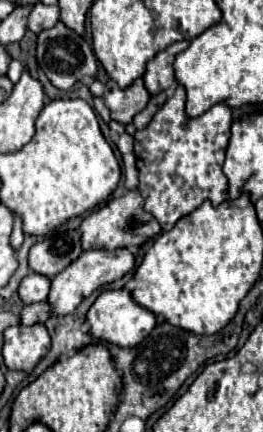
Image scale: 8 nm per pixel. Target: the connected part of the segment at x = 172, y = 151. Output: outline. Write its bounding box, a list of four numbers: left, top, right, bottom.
[135,85,231,231]

